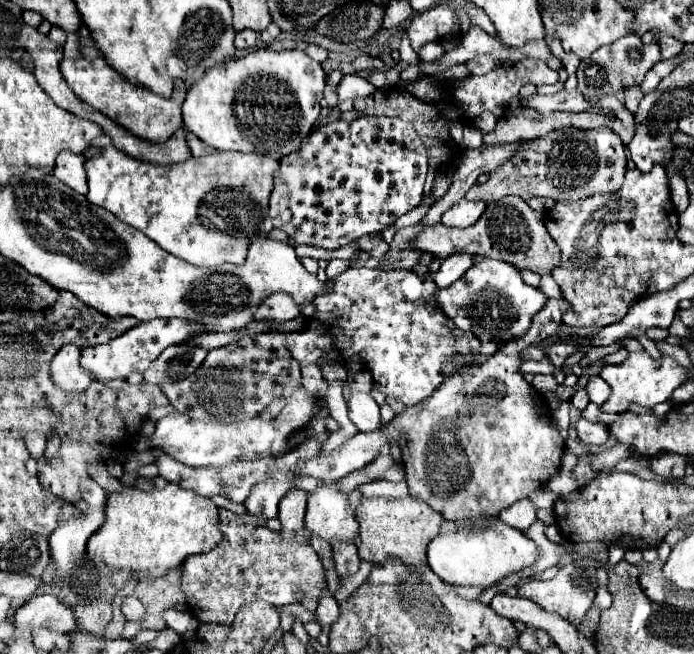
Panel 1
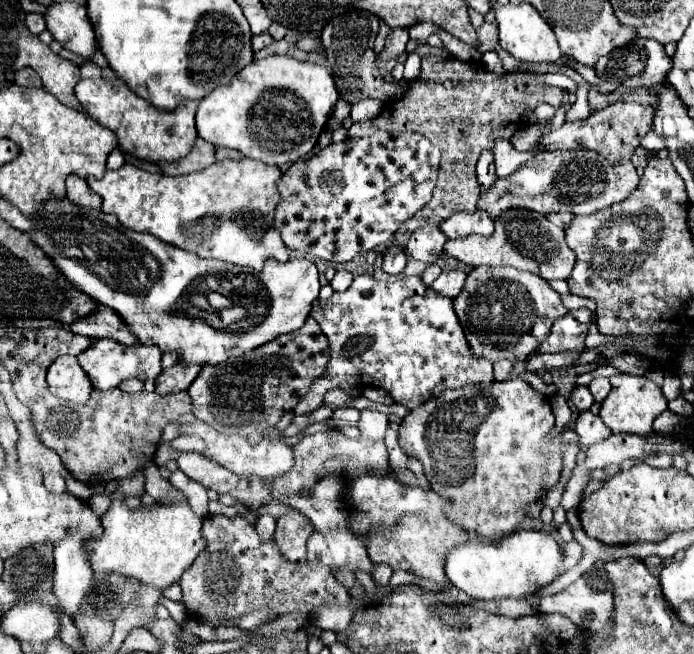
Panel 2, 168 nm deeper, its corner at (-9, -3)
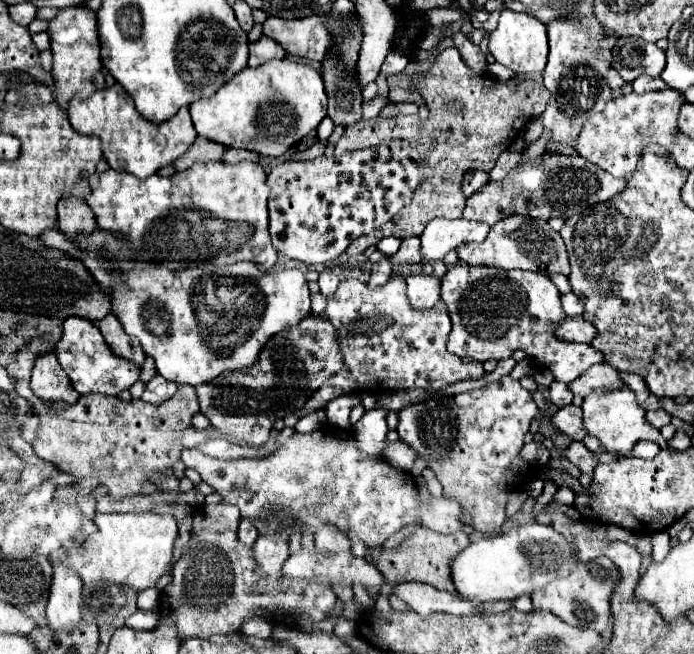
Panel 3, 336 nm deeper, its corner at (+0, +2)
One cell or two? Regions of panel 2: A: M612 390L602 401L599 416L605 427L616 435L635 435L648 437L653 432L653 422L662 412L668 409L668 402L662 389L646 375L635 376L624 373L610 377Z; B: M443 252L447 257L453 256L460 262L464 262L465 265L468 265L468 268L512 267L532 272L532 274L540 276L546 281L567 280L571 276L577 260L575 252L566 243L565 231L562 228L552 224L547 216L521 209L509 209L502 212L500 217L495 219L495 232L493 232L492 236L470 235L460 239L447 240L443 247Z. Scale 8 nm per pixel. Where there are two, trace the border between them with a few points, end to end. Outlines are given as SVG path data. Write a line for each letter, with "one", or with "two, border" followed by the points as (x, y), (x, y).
A: one
B: one

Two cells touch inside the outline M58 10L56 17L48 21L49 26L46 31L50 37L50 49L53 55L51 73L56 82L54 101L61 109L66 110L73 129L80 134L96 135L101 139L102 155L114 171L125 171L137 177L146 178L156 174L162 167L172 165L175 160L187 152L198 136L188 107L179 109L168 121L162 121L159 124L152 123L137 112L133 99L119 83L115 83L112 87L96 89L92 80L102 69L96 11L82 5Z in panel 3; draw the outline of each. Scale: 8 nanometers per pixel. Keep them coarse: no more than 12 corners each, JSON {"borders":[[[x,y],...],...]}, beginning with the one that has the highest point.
{"borders":[[[58,9],[47,29],[66,110],[96,88],[102,68],[96,11]],[[115,83],[66,109],[114,171],[140,178],[197,138],[188,107],[152,123]]]}

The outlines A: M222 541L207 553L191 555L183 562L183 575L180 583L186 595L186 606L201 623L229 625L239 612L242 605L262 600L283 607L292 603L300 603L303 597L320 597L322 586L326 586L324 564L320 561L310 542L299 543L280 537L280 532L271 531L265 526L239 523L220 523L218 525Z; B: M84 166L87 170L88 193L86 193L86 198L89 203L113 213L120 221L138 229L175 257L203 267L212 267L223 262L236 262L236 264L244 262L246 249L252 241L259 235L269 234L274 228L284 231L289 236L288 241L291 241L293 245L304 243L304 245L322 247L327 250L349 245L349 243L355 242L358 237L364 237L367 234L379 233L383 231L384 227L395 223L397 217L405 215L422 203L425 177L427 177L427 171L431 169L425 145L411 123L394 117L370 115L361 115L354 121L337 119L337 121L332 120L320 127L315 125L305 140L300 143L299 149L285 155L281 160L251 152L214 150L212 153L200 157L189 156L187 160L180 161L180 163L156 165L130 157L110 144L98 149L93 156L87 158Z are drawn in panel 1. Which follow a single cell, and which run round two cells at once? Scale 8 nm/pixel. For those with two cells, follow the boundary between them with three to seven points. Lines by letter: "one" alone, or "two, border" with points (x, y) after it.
A: one
B: two, border (280, 160), (278, 168), (273, 174), (273, 186), (267, 203), (268, 216), (274, 227)

